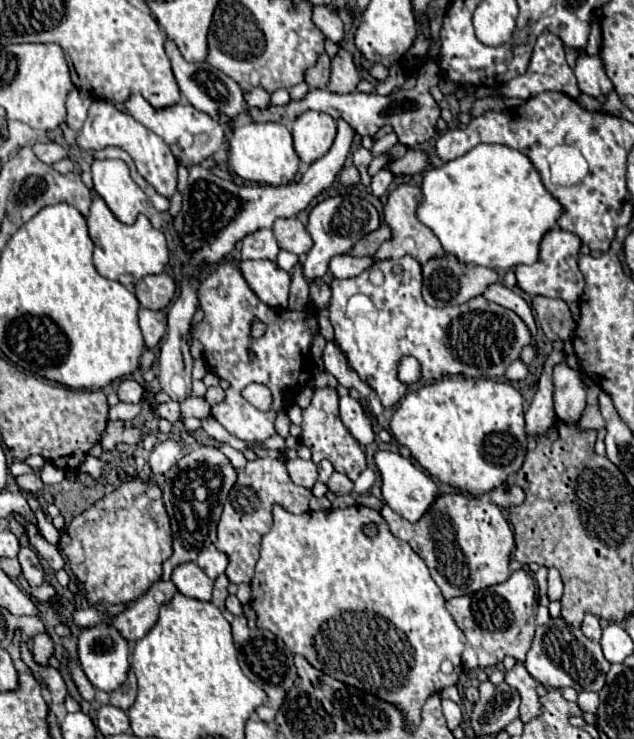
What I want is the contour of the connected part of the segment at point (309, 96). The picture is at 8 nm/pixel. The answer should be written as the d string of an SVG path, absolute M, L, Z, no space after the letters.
M427 62L417 78L415 88L411 90L397 90L389 96L377 96L377 94L363 94L363 92L349 92L349 94L337 94L337 92L329 92L329 90L319 90L319 88L311 88L303 98L299 100L289 100L283 106L273 106L269 104L267 108L249 108L247 110L247 118L251 122L283 122L283 120L295 120L297 116L301 116L307 110L319 110L325 112L329 116L333 116L335 120L343 118L345 122L349 122L349 126L359 134L359 136L367 136L367 134L375 134L381 126L391 124L393 132L397 134L399 142L407 148L413 148L417 144L423 144L427 140L431 140L437 134L437 118L439 118L439 106L431 96L431 86L437 86L441 76L441 68L435 62Z

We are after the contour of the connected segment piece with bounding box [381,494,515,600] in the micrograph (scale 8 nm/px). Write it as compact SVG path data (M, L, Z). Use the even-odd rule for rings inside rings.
M441 494L433 508L417 524L401 520L401 516L387 508L387 504L381 514L391 528L397 528L397 532L401 526L407 526L407 534L399 536L407 536L409 544L413 544L415 552L425 560L431 578L439 584L445 600L501 584L511 574L509 556L515 547L514 535L495 504L487 504L481 498L465 494ZM411 534L415 534L415 540L411 540Z

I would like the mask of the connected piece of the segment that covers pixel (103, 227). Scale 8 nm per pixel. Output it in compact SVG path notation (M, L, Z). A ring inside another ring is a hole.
M95 196L91 204L91 214L87 218L87 226L89 226L89 236L95 244L93 264L97 272L109 280L117 280L123 286L129 286L141 280L143 276L161 274L165 264L169 262L169 250L163 232L155 230L147 220L147 216L143 214L137 218L135 224L127 226L113 216L113 212L99 196Z

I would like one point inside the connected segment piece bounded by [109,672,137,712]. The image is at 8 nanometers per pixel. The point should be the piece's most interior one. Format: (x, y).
(124, 696)

